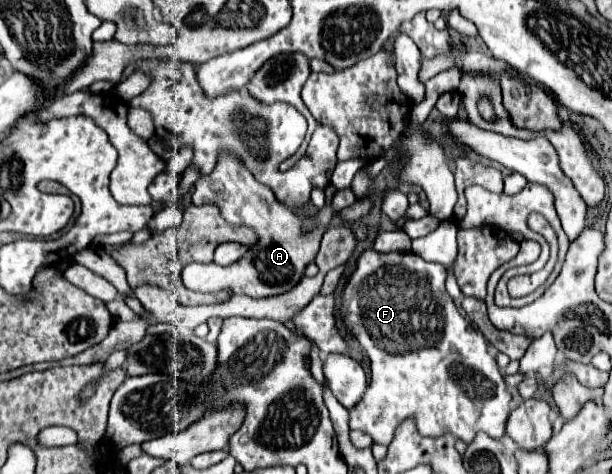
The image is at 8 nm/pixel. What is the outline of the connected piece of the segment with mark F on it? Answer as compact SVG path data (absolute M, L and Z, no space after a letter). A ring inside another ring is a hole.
M367 250L359 256L357 268L343 290L341 314L371 360L371 382L359 406L349 412L349 426L353 430L363 430L373 442L389 446L395 438L395 430L411 418L421 436L439 438L445 432L451 432L467 444L471 444L479 432L489 434L493 440L503 438L511 394L495 356L489 354L487 340L481 332L471 328L469 320L461 316L453 298L447 294L445 268L441 264L425 262L413 252L379 254Z

